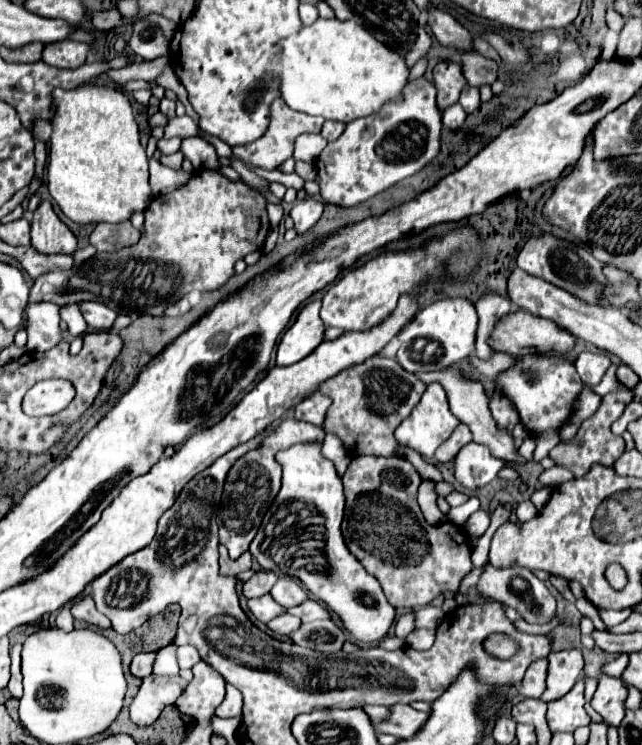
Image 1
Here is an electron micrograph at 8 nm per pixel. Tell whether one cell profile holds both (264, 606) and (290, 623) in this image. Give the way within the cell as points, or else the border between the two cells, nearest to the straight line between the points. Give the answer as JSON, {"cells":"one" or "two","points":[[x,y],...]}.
{"cells":"two","points":[[266,623],[269,622],[271,619],[277,617],[277,615],[281,615],[281,613],[286,613],[287,611]]}

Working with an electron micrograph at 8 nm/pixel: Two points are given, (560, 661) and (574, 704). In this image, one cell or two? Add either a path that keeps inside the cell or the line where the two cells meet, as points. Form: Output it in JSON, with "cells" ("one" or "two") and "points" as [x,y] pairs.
{"cells":"two","points":[[547,704],[549,701],[556,701],[557,699],[564,697],[577,684],[577,681],[580,678],[582,678]]}

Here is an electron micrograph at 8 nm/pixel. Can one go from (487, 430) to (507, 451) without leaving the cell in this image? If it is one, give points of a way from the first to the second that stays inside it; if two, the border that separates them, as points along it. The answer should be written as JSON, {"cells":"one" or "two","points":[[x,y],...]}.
{"cells":"one","points":[[503,450]]}

